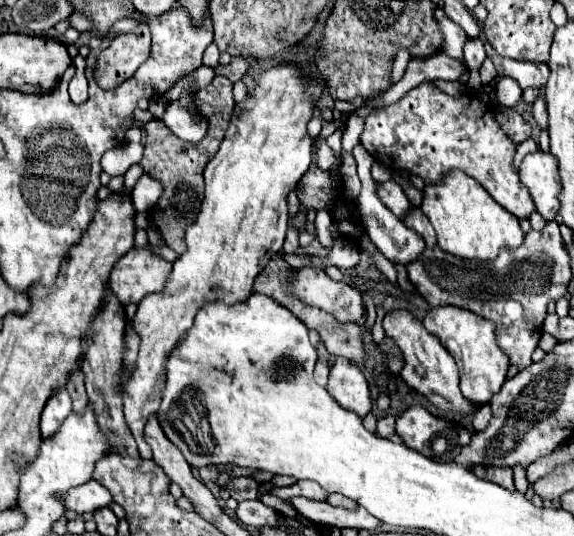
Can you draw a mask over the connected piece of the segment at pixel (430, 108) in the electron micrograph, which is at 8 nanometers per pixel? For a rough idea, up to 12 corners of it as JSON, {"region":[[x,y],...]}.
{"region":[[425,81],[365,117],[389,169],[477,179],[517,219],[535,211],[491,107]]}

